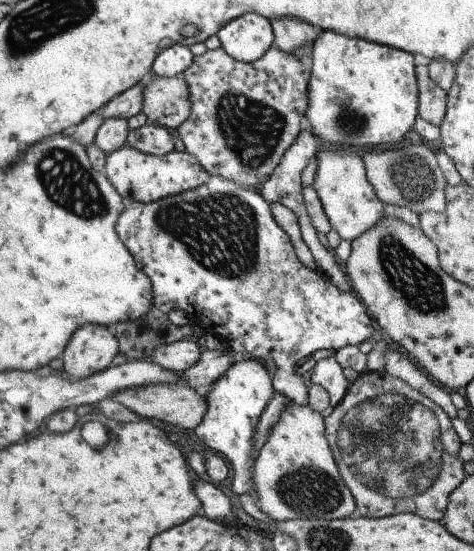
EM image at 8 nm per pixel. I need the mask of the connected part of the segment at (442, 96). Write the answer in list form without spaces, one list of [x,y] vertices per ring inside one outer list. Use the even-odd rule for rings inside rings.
[[[427,65],[416,66],[418,80],[418,115],[440,127],[446,115],[448,94],[428,73]]]

